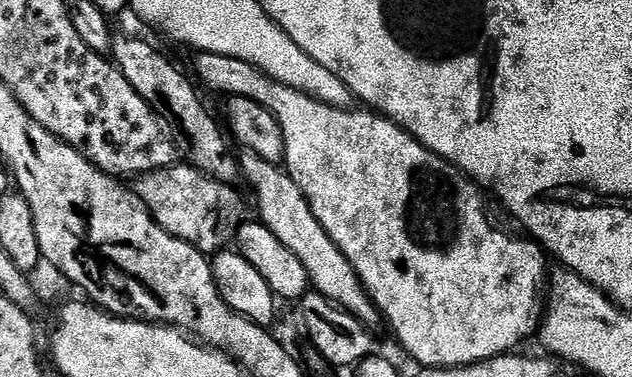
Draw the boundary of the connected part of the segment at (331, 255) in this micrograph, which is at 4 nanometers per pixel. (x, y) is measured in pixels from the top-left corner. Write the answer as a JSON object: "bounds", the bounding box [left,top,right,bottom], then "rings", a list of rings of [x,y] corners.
{"bounds":[240,156,372,320],"rings":[[[246,156],[240,162],[240,170],[241,173],[242,170],[246,173],[246,178],[254,189],[254,198],[258,201],[257,217],[269,228],[272,236],[276,236],[276,240],[280,240],[280,244],[284,244],[284,248],[288,248],[288,252],[295,254],[296,260],[304,264],[310,277],[310,286],[346,313],[366,320],[372,314],[372,303],[363,290],[362,283],[358,281],[358,274],[350,268],[350,262],[326,235],[304,192],[296,188],[285,169],[279,168],[273,162],[266,162],[263,158]]]}

